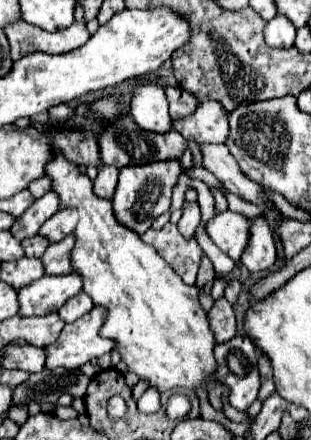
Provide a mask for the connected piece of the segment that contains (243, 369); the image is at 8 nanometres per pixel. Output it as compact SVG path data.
M236 335L232 337L230 341L226 343L220 343L214 347L214 357L216 357L216 379L230 389L230 395L228 395L228 403L232 407L236 407L238 411L246 411L252 401L256 399L258 395L258 389L260 389L260 375L258 375L258 357L256 357L256 347L254 343L248 339L248 337L242 337L242 335Z

